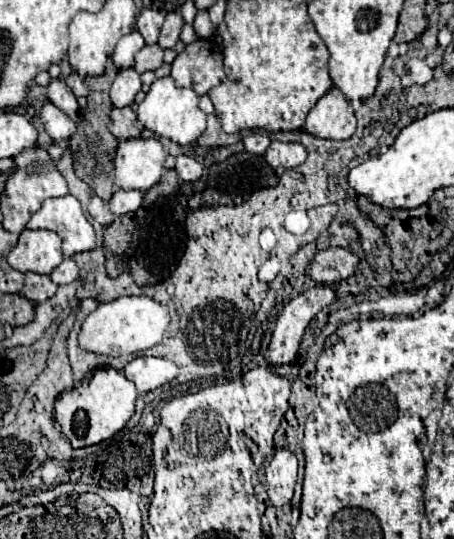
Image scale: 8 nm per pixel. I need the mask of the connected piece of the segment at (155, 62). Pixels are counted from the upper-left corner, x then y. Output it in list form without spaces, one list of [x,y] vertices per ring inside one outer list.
[[[155,43],[155,45],[145,45],[143,49],[137,51],[133,69],[137,73],[145,73],[145,71],[155,71],[161,65],[163,65],[163,49]]]

